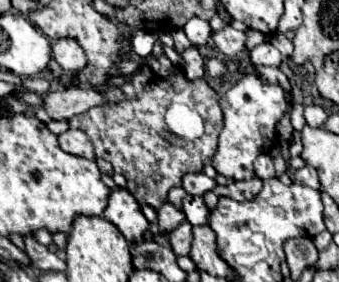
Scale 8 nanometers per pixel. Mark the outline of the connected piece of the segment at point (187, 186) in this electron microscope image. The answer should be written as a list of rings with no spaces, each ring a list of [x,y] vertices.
[[[189,173],[183,179],[183,189],[189,195],[199,195],[201,197],[207,191],[213,191],[213,187],[215,187],[215,181],[209,179],[205,173]]]

